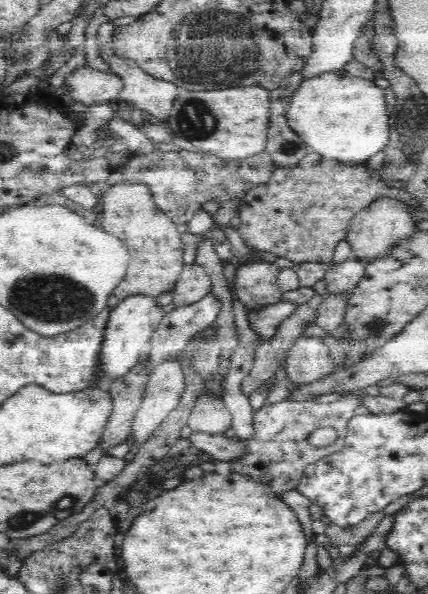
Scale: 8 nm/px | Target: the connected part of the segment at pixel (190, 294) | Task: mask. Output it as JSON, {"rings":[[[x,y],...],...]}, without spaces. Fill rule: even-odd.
{"rings":[[[195,262],[184,263],[173,286],[173,304],[177,306],[195,302],[211,290],[212,282],[206,270]]]}

